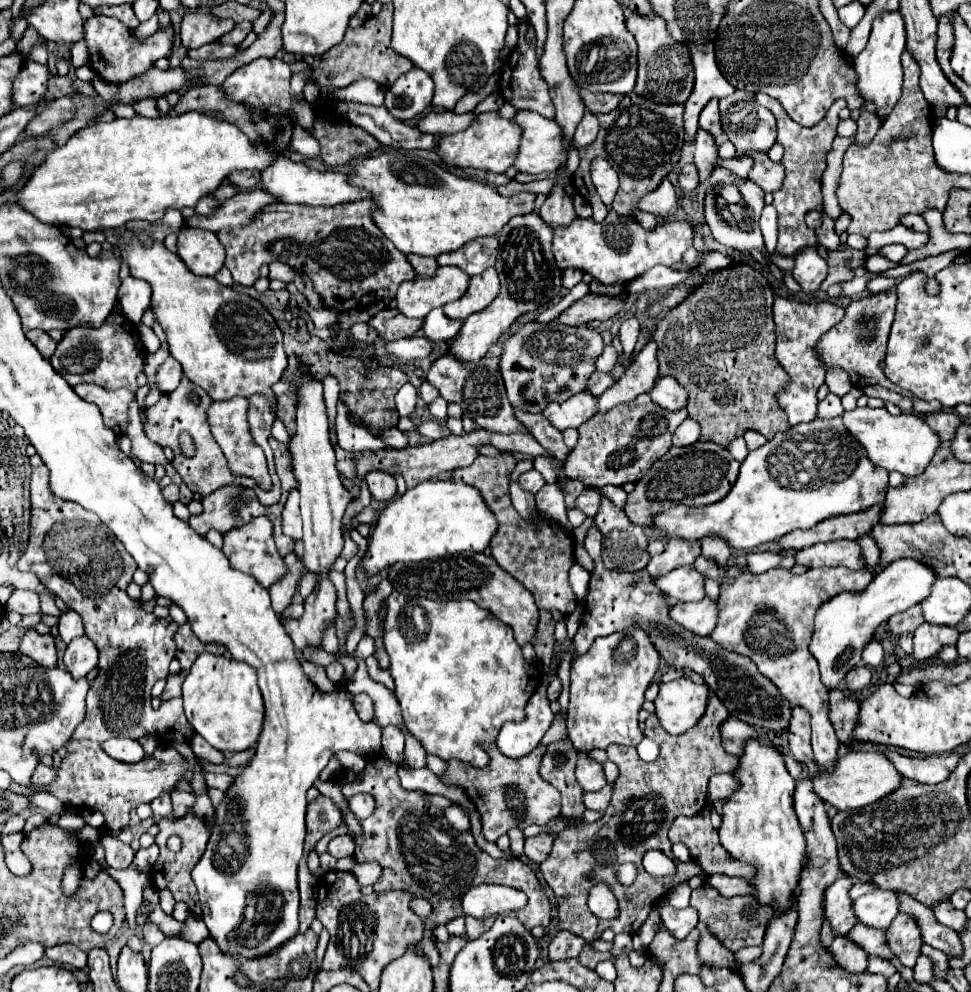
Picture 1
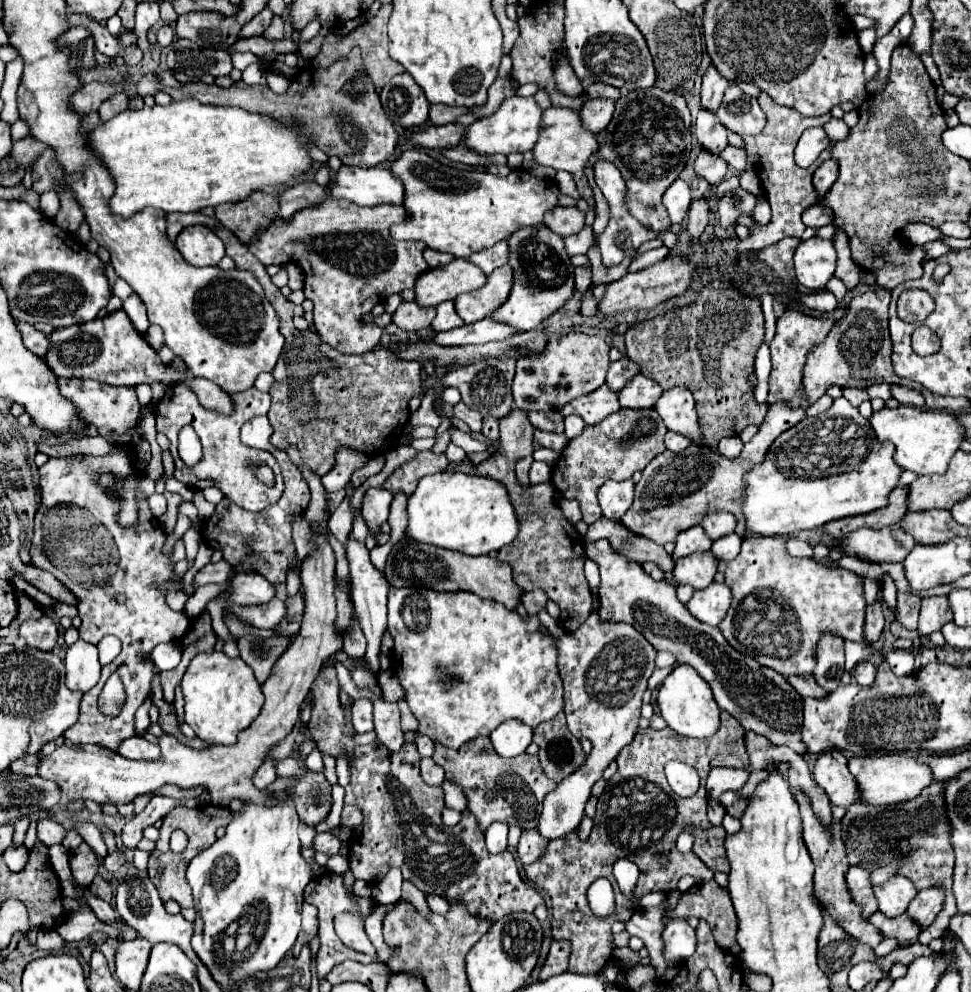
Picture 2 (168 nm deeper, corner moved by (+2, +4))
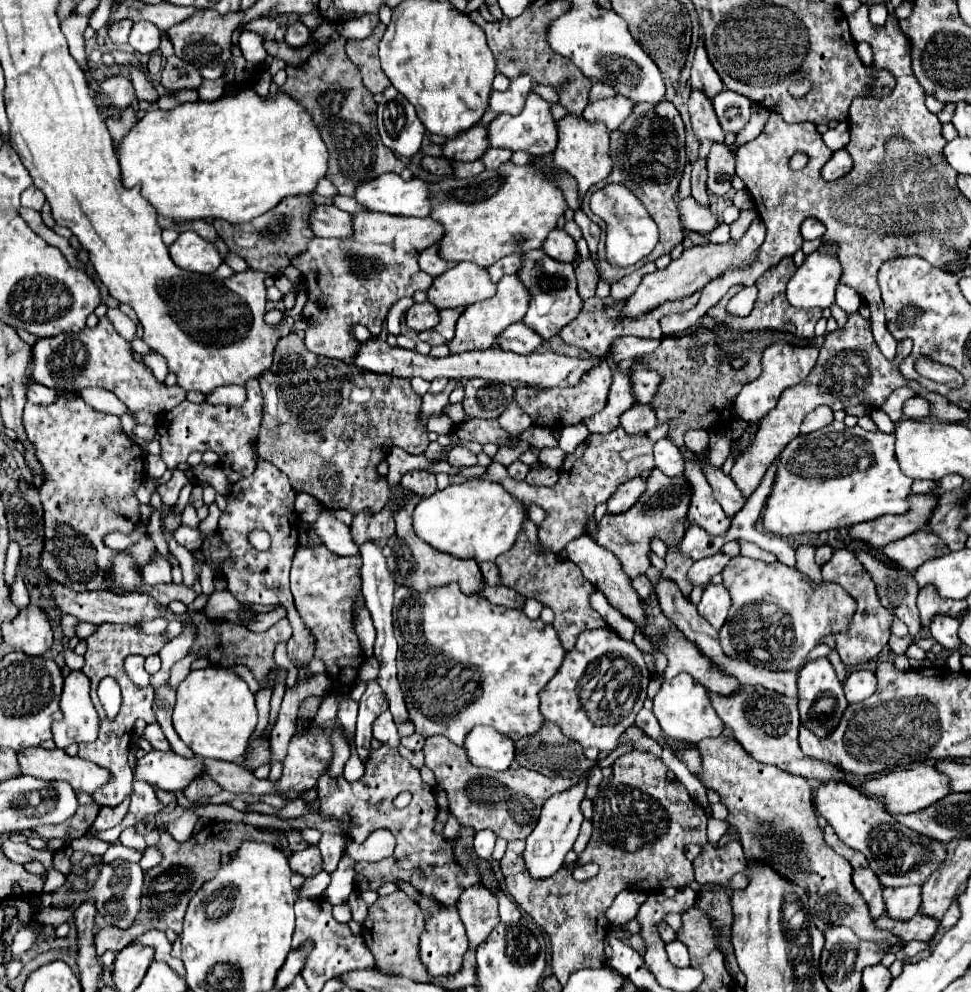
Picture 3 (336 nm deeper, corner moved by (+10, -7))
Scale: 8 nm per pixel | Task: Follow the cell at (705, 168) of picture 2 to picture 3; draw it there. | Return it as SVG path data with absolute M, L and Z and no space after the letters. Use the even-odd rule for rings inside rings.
M714 143L708 155L708 189L714 195L726 195L730 191L730 173L736 175L736 159L732 147Z

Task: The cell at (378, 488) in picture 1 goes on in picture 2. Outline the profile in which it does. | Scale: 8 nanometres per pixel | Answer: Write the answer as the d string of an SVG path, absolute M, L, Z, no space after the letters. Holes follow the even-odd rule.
M366 488L364 494L364 504L362 504L362 518L366 520L370 532L366 538L366 548L374 548L374 534L380 530L380 524L386 522L388 518L388 510L390 510L390 502L394 496L390 496L390 492L386 492L384 488Z

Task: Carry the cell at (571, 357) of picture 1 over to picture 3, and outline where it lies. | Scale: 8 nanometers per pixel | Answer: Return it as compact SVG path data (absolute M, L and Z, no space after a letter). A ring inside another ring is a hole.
M604 361L604 363L598 363L598 367L592 367L576 387L566 387L566 389L554 387L554 389L546 389L546 391L536 391L530 387L518 387L516 389L516 401L534 419L536 425L544 425L548 429L566 427L566 425L582 423L586 417L602 411L602 407L606 407L610 383L612 383L612 371L610 371L608 363Z

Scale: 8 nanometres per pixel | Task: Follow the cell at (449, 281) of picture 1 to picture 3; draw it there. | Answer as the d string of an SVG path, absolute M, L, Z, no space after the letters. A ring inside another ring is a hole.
M458 263L446 273L438 275L428 289L428 299L438 309L448 307L468 307L476 301L494 297L496 283L490 281L488 269L476 263Z

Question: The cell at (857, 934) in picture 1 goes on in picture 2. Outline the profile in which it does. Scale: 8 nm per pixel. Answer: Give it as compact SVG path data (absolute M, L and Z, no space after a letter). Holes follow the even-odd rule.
M876 912L868 920L870 920L870 924L874 924L880 930L880 934L884 938L896 938L898 946L910 946L918 940L920 928L906 914L902 914L898 918L886 918L886 916L882 916L882 912Z

